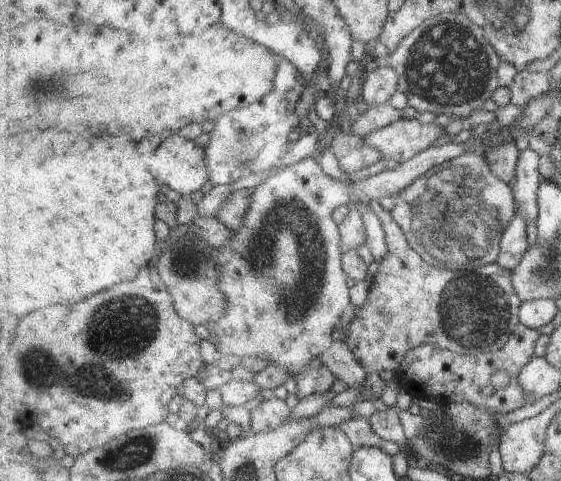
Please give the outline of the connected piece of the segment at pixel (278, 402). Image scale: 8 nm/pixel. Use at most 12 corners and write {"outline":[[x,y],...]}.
{"outline":[[272,397],[250,412],[250,431],[272,432],[288,422],[284,399]]}

